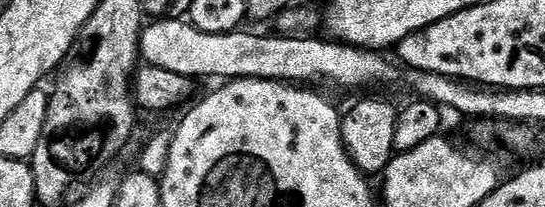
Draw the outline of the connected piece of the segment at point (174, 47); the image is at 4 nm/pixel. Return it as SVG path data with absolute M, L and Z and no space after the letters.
M166 16L154 20L143 29L140 35L140 58L147 66L168 68L168 72L180 72L180 76L188 76L191 80L198 78L222 78L218 80L233 80L236 78L263 78L273 82L288 82L291 84L318 84L321 78L327 78L346 90L358 90L361 86L390 86L398 82L404 73L403 67L397 61L385 58L385 53L377 50L367 50L364 46L349 46L346 42L325 40L321 42L314 36L291 36L281 32L274 34L245 34L245 29L239 28L230 34L213 34L200 32L189 22L178 16Z

